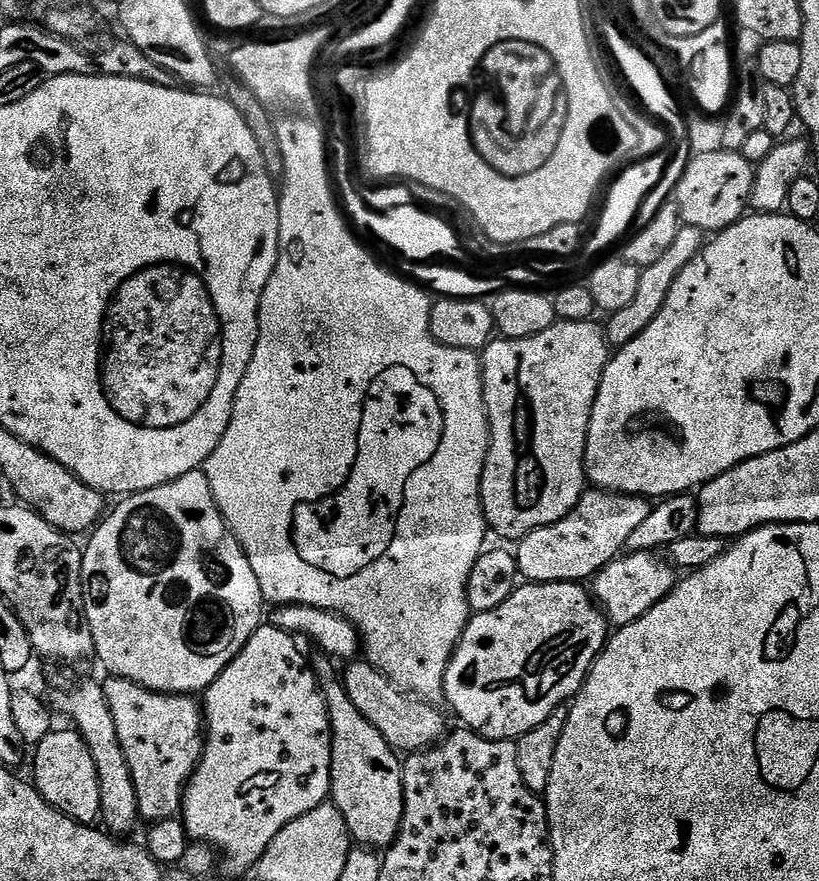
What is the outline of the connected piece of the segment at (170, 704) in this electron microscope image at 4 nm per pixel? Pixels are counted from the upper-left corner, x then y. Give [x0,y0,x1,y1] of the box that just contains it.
[103,675,204,822]

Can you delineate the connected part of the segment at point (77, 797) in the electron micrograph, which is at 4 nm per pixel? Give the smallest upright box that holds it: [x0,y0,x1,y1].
[32,730,100,825]

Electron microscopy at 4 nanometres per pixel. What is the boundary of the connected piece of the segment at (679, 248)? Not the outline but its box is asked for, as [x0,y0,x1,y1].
[606,226,706,346]

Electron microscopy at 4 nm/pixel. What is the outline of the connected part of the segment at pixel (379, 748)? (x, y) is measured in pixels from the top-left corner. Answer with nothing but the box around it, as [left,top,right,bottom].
[310,654,404,850]

